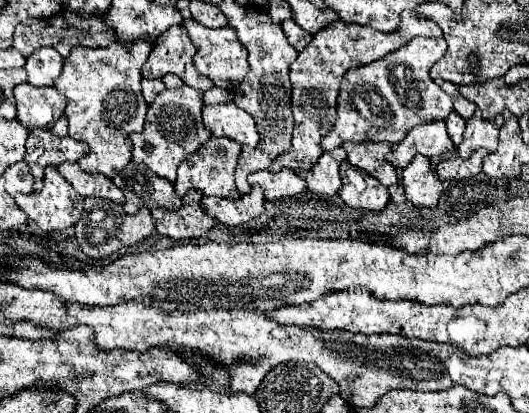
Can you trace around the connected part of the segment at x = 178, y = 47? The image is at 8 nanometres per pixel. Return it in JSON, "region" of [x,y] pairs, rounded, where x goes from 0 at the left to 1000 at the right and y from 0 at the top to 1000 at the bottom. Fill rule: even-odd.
{"region":[[[331,61],[304,80],[293,94],[293,114],[270,157],[270,186],[274,191],[301,191],[312,177],[331,177],[346,191],[346,201],[391,220],[403,211],[399,191],[376,182],[365,162],[365,133],[369,114],[346,70],[346,61]]]}

